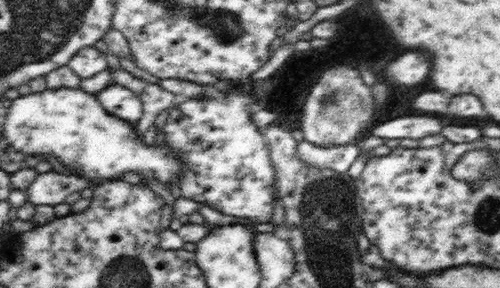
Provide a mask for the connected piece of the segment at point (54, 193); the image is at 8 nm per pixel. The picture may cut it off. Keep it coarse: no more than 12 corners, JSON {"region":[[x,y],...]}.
{"region":[[51,170],[27,188],[35,206],[55,206],[101,182]]}

